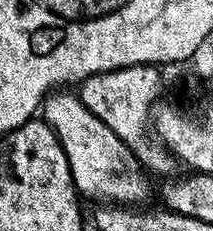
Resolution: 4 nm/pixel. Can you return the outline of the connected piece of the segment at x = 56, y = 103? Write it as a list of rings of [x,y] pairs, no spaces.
[[[53,91],[42,105],[42,119],[56,132],[68,159],[74,186],[85,201],[100,200],[96,202],[104,206],[143,205],[140,203],[148,196],[149,177],[137,160],[136,153],[126,147],[122,138],[118,138],[106,122],[86,110],[75,91]]]

